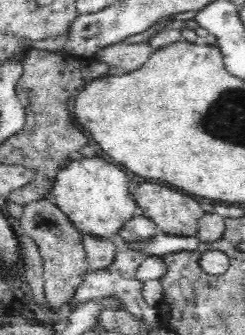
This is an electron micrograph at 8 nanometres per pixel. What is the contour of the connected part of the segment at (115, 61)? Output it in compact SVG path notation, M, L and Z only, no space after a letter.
M148 41L142 43L118 42L99 49L93 58L107 63L114 72L126 73L140 69L155 50Z

